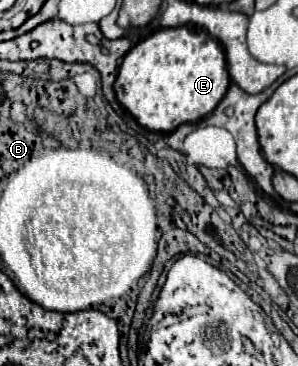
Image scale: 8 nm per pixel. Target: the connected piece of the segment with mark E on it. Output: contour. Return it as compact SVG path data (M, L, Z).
M177 26L157 30L123 56L115 96L143 128L173 132L181 124L207 116L221 102L229 84L221 44L201 26Z

